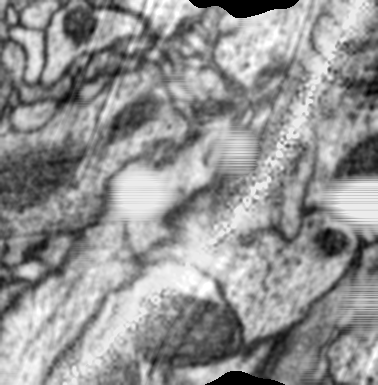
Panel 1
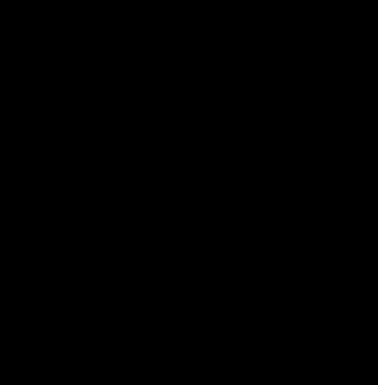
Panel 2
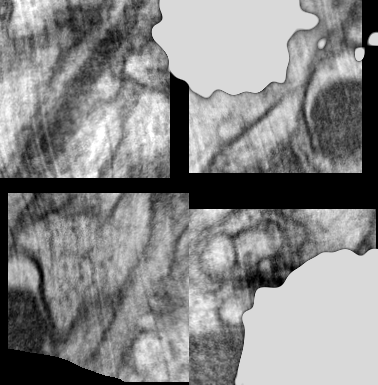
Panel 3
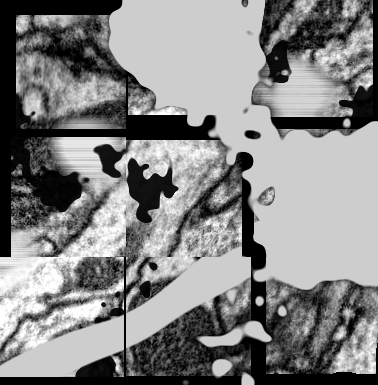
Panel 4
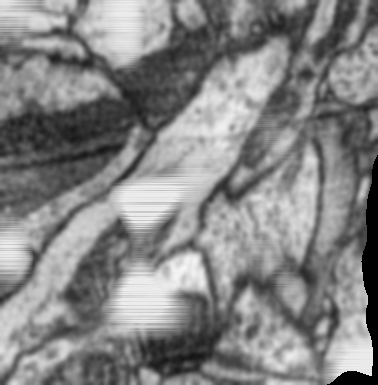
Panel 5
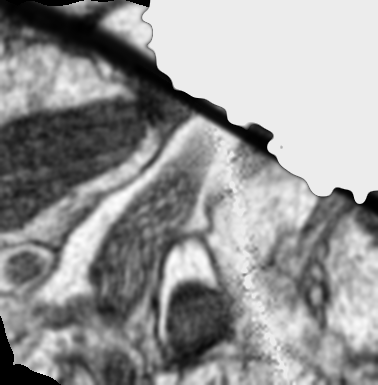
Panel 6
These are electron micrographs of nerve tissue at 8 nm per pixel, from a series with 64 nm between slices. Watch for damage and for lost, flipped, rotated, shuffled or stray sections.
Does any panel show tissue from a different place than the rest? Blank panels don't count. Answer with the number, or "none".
none

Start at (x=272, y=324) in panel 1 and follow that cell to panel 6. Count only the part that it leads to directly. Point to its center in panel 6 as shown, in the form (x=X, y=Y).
(x=272, y=194)

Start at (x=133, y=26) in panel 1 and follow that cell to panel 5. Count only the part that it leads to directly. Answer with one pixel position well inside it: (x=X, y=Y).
(x=41, y=22)

